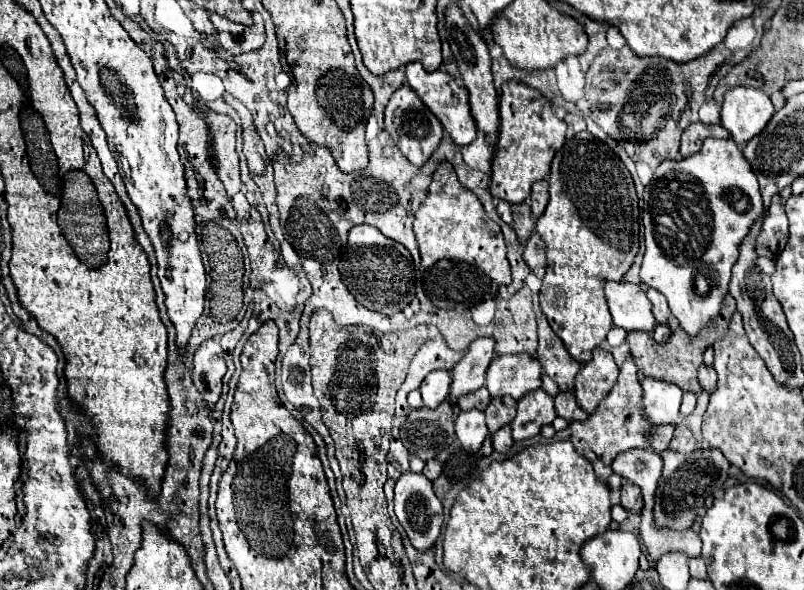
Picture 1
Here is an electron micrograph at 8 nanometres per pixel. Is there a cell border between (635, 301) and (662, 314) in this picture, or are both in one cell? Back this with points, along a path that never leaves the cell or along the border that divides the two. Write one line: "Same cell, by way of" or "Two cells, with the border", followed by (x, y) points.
Two cells, with the border (646, 289), (646, 296), (649, 298), (649, 301), (653, 304), (653, 315), (655, 315), (655, 319), (657, 320), (658, 324)

